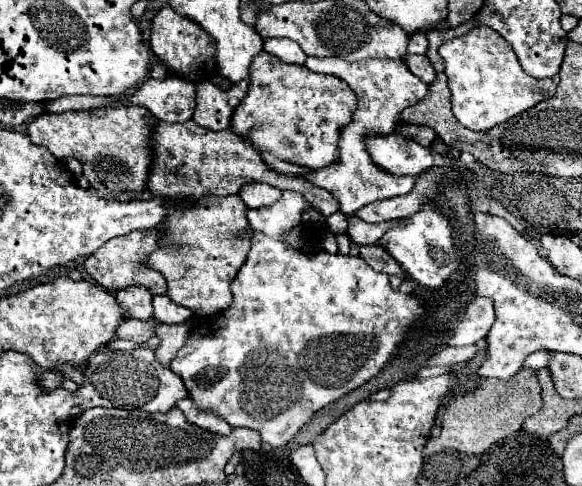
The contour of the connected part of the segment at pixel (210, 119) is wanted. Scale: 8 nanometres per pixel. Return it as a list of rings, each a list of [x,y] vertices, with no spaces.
[[[250,77],[234,83],[228,91],[216,87],[212,81],[200,81],[196,84],[196,108],[193,121],[212,129],[222,131],[230,127],[230,117],[240,101],[246,97],[250,87]]]

